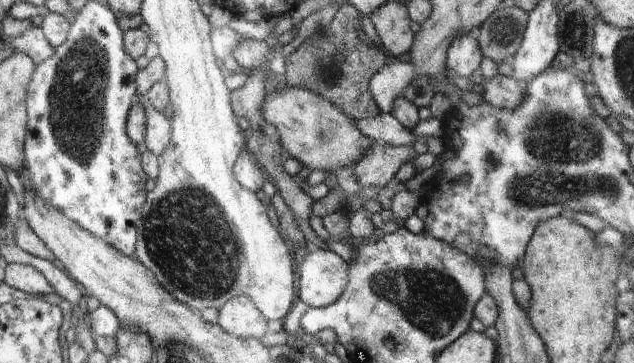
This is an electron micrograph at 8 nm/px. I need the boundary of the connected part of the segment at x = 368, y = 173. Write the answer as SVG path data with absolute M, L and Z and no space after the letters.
M375 142L368 152L363 152L353 168L361 186L376 185L376 187L384 188L404 163L408 161L414 163L416 159L418 159L418 154L414 146L392 146Z

